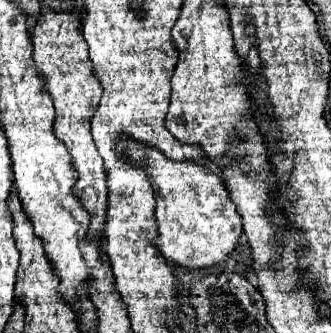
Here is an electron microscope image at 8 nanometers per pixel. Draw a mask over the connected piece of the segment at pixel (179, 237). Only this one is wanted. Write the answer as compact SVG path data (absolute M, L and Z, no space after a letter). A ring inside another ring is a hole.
M128 138L122 140L118 150L142 166L152 182L158 222L158 238L154 244L166 260L186 268L212 268L230 258L242 234L242 218L228 198L220 176L206 172L194 162L172 162L156 148L146 148Z

